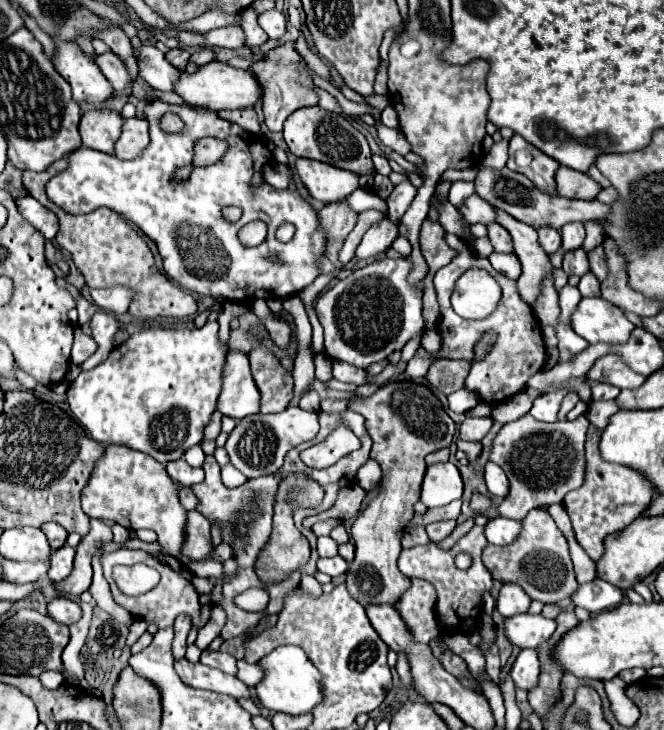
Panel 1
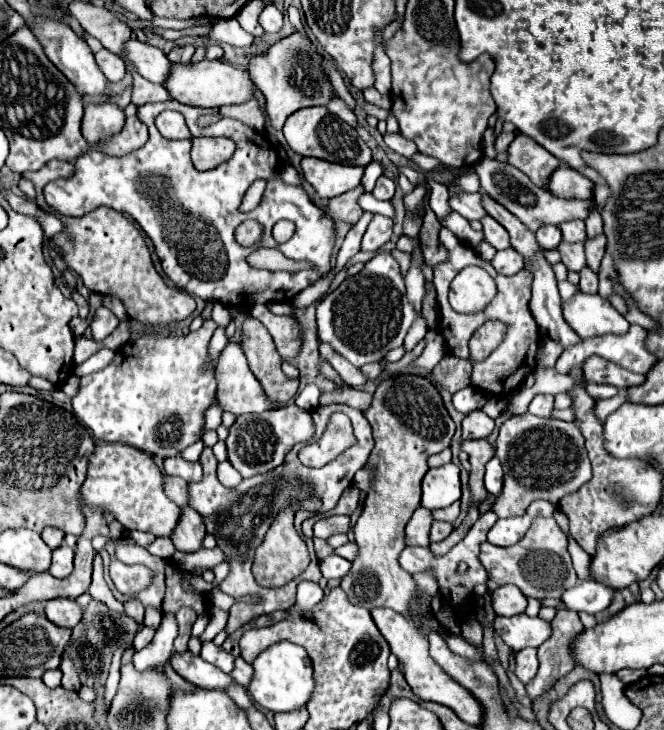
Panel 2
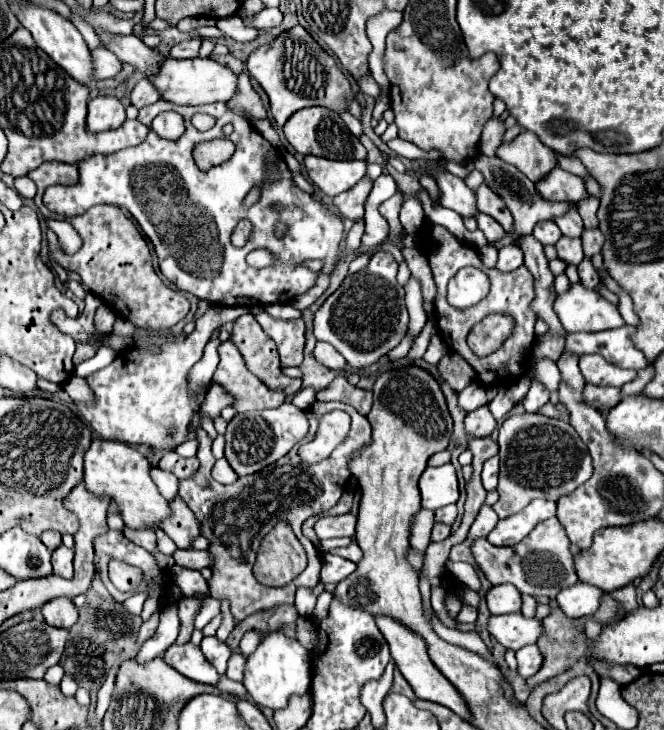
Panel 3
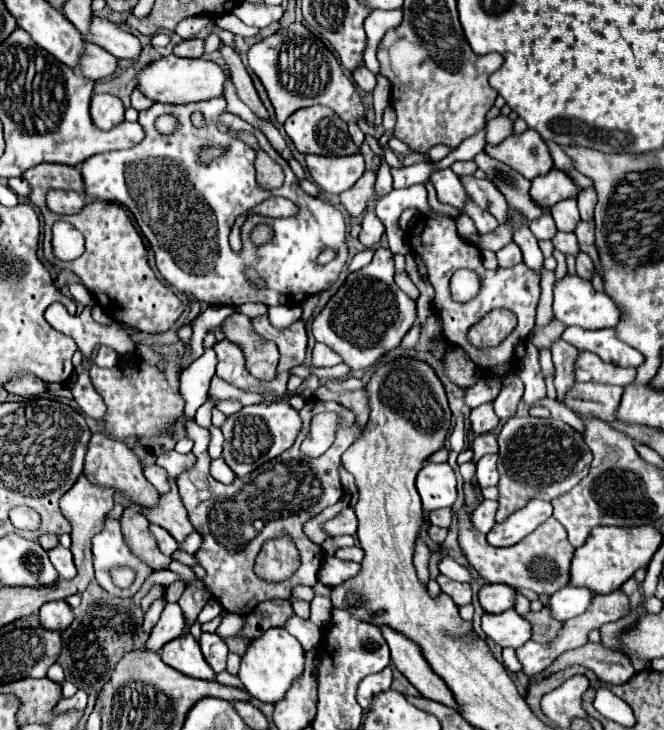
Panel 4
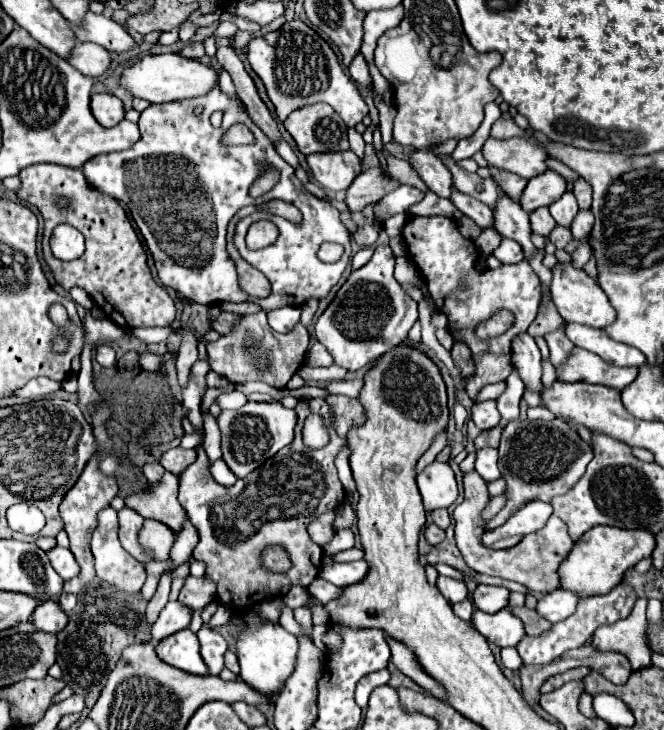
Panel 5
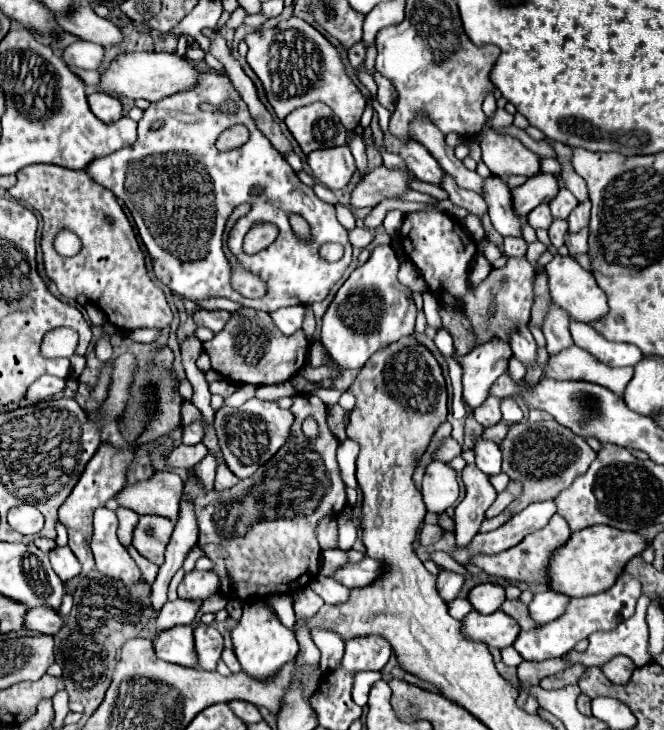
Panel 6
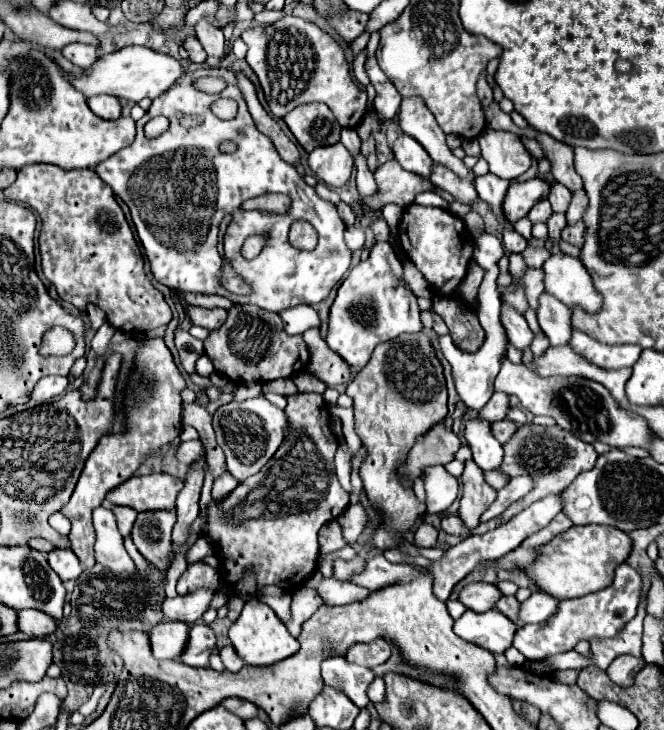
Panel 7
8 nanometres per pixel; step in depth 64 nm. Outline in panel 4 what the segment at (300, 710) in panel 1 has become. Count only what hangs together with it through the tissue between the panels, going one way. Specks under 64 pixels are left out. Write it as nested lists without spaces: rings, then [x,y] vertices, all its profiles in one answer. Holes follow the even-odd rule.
[[[270,628],[248,646],[246,654],[242,656],[238,678],[252,698],[264,704],[278,704],[280,700],[284,700],[288,688],[292,688],[292,684],[300,678],[300,672],[304,672],[304,654],[304,648],[292,634],[288,634],[284,628]]]

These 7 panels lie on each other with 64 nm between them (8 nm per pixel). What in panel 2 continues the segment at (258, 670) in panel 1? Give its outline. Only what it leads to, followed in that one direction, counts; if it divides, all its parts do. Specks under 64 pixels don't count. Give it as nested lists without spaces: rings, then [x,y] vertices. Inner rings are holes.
[[[236,658],[234,670],[232,670],[230,674],[232,674],[232,678],[234,678],[240,686],[244,686],[244,688],[248,688],[248,684],[252,682],[252,668],[250,668],[250,664],[246,664],[242,658]]]

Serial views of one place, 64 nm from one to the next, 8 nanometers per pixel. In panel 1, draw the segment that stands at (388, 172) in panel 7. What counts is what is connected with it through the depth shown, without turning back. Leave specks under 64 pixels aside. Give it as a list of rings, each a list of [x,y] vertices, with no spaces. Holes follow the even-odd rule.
[[[346,202],[328,204],[318,212],[320,226],[324,230],[326,242],[342,242],[356,224],[356,214],[346,206]]]

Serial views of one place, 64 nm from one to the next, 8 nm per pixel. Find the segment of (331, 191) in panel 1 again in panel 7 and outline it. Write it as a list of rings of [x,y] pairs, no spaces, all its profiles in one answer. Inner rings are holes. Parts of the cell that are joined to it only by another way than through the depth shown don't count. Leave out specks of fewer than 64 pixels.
[[[344,144],[324,146],[310,152],[308,166],[312,168],[314,176],[326,186],[342,188],[352,174],[352,156],[348,156]]]

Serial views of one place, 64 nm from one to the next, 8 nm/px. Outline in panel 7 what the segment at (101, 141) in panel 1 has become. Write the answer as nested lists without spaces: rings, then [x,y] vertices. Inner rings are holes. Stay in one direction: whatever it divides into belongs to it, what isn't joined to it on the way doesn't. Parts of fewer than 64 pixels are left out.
[[[100,94],[100,96],[88,98],[88,106],[96,116],[100,116],[104,120],[118,120],[120,112],[122,112],[122,106],[120,106],[118,98],[116,96],[108,96],[108,94]]]

